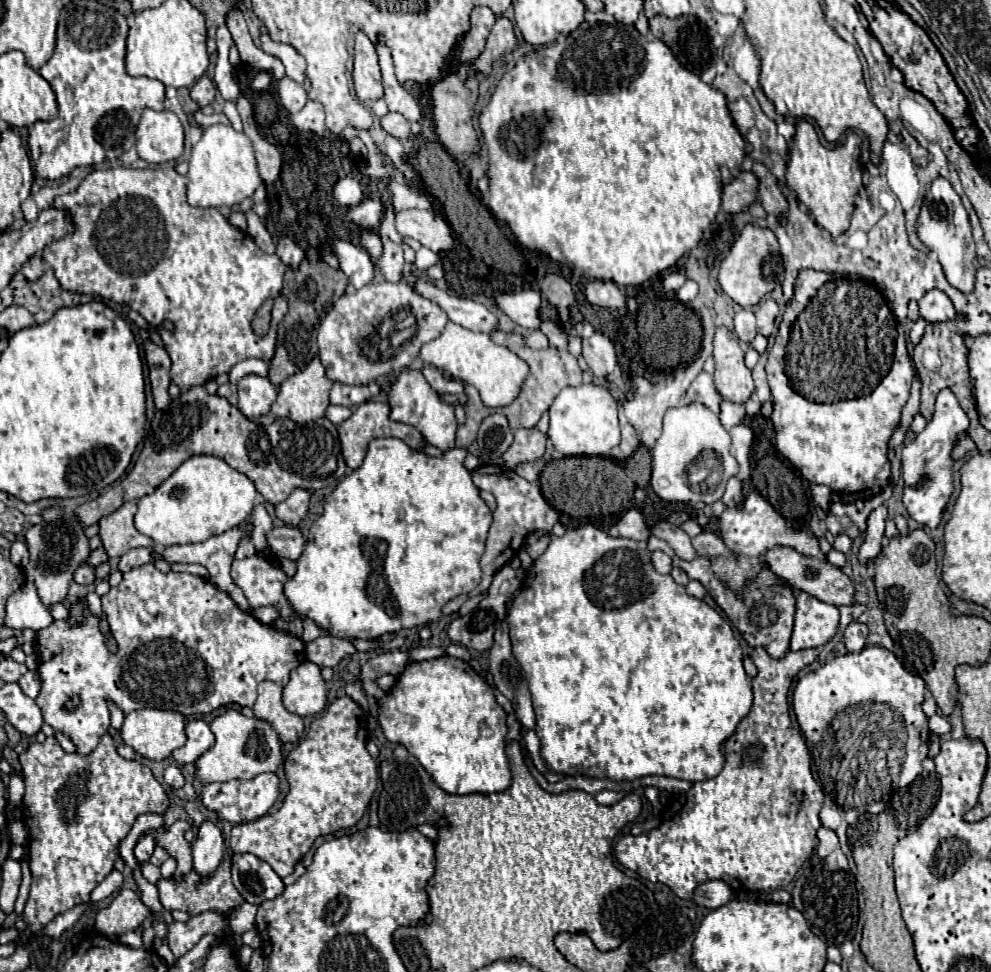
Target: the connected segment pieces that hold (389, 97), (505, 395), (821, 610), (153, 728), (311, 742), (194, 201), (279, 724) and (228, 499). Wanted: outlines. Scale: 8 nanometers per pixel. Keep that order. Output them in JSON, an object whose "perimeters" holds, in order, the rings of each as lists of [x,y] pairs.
{"perimeters":[[[[376,43],[378,59],[380,59],[380,69],[382,69],[382,85],[384,85],[384,101],[390,111],[402,113],[408,121],[418,121],[422,117],[418,101],[404,91],[404,87],[396,81],[394,75],[394,63],[390,55],[390,47],[384,43]]],[[[448,321],[446,329],[436,339],[420,349],[420,357],[426,365],[436,365],[438,369],[450,373],[454,379],[462,379],[468,385],[474,385],[480,393],[482,403],[488,407],[510,405],[512,397],[516,397],[520,385],[524,383],[524,377],[528,375],[528,365],[520,361],[520,357],[516,357],[510,349],[496,345],[486,333],[474,333],[452,321]]],[[[796,593],[796,623],[790,651],[812,649],[828,643],[838,629],[838,607],[806,593]]],[[[136,709],[124,717],[124,725],[120,729],[122,741],[130,745],[138,755],[152,759],[152,761],[162,761],[172,755],[174,749],[182,747],[186,743],[186,733],[184,733],[184,717],[176,711],[162,711],[162,709]]],[[[348,695],[338,697],[320,717],[316,717],[310,723],[310,733],[306,735],[306,739],[302,739],[302,743],[294,747],[290,755],[286,757],[284,773],[286,773],[286,781],[290,789],[280,809],[274,815],[266,815],[256,821],[232,827],[230,849],[234,853],[252,853],[258,859],[266,861],[280,877],[288,877],[294,871],[296,863],[302,861],[302,857],[308,853],[316,837],[324,833],[332,835],[340,829],[354,827],[362,819],[378,781],[376,761],[366,751],[366,739],[368,739],[366,727],[368,727],[368,721],[366,721],[364,711]]],[[[210,125],[204,129],[202,139],[192,147],[188,179],[188,203],[194,207],[232,207],[242,199],[252,197],[260,187],[260,177],[250,139],[230,125]]],[[[272,681],[258,685],[258,699],[252,707],[254,717],[268,721],[282,743],[296,743],[304,733],[302,717],[290,713],[282,705],[282,687]]],[[[194,455],[184,461],[154,493],[138,499],[136,529],[162,547],[202,543],[212,535],[240,525],[252,513],[256,501],[254,483],[212,455]]]]}

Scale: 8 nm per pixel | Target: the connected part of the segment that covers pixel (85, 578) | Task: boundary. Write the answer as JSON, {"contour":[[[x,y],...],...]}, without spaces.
{"contour":[[[80,565],[76,571],[74,571],[74,581],[78,583],[78,585],[90,585],[90,583],[94,583],[94,567],[90,567],[90,565]]]}

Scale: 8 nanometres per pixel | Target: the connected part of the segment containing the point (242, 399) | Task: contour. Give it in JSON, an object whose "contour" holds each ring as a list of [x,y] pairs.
{"contour":[[[246,375],[238,381],[238,409],[254,421],[260,415],[266,415],[276,401],[276,387],[268,377]]]}

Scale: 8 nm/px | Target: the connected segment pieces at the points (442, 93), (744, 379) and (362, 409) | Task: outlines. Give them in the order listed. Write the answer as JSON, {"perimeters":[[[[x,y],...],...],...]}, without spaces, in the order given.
{"perimeters":[[[[452,71],[438,83],[432,83],[426,87],[426,93],[432,103],[432,117],[436,125],[436,137],[438,141],[448,149],[456,153],[476,153],[480,149],[476,131],[472,127],[472,105],[478,99],[478,77],[470,75],[466,81],[460,79],[458,71]]],[[[720,327],[714,337],[714,383],[724,399],[746,403],[754,391],[750,369],[744,365],[744,353],[732,331]]],[[[366,401],[352,409],[352,415],[338,425],[340,445],[344,461],[350,469],[362,465],[366,447],[372,439],[384,437],[388,419],[388,405],[378,401]]]]}

